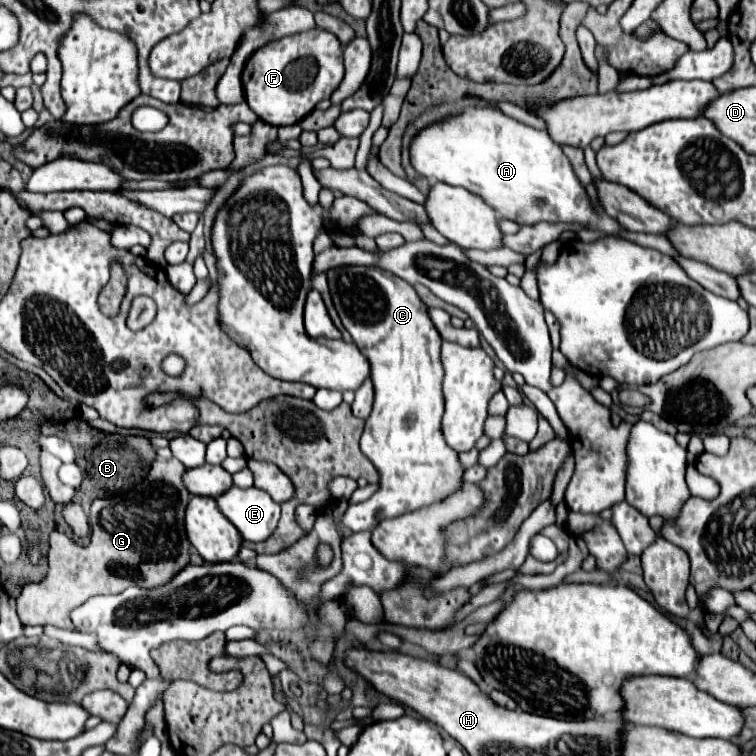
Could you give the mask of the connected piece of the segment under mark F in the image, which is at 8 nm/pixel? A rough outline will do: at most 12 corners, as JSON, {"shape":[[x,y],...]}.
{"shape":[[320,28],[272,40],[242,70],[248,106],[298,124],[344,76]]}

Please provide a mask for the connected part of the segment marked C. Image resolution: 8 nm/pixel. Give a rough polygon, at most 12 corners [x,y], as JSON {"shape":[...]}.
{"shape":[[378,266],[328,272],[370,362],[360,450],[380,488],[344,526],[374,530],[462,486],[442,418],[442,338]]}

